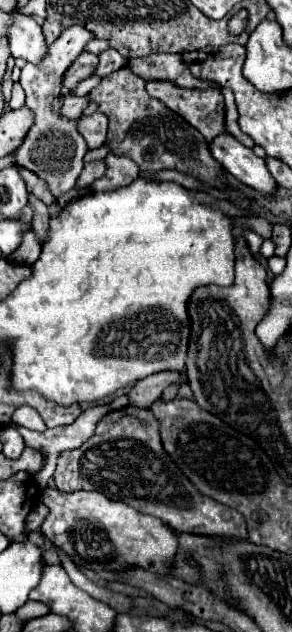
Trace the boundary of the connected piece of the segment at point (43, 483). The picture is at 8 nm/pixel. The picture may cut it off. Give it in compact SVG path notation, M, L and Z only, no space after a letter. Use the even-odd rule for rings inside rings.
M118 396L106 406L90 406L90 408L86 408L80 414L80 418L76 418L76 422L72 426L50 428L50 430L42 432L42 434L34 432L34 430L28 430L28 428L22 428L22 426L16 426L16 430L24 438L26 446L46 452L45 466L34 475L34 480L39 489L44 490L47 488L48 481L56 470L56 462L60 452L80 448L88 438L92 438L98 420L104 414L108 414L108 410L112 410L112 408L118 410L118 408L124 408L124 406L126 406L126 396Z

